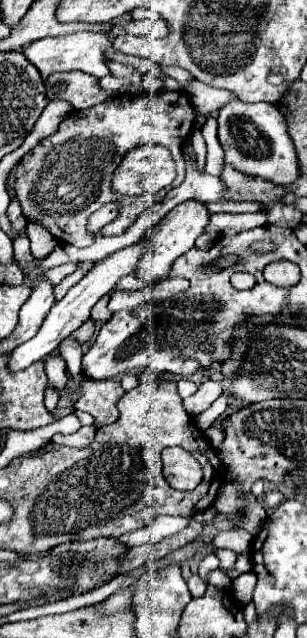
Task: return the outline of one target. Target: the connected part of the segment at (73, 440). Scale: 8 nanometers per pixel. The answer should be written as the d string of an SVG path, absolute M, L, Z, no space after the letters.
M82 426L78 432L74 434L54 434L54 442L62 444L62 446L74 446L74 448L82 448L82 446L88 446L92 440L94 440L94 434L96 434L96 428L94 426Z

